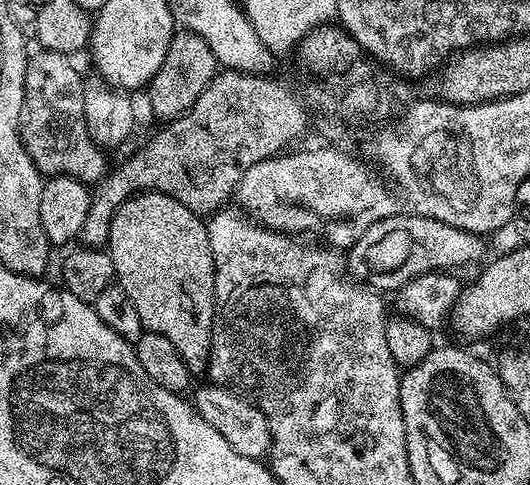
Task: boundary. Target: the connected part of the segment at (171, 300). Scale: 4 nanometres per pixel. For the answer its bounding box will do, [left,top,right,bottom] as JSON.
[105,191,215,376]

